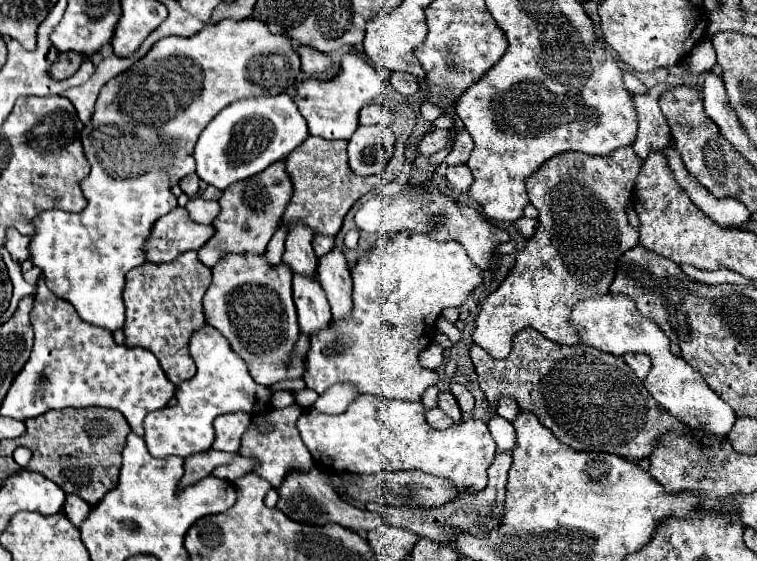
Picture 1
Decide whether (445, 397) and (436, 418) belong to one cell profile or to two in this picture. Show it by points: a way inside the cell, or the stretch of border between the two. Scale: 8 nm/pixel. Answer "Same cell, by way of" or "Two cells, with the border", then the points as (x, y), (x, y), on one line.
Two cells, with the border (438, 407), (440, 407), (440, 410), (442, 410), (444, 414), (447, 414), (455, 423)

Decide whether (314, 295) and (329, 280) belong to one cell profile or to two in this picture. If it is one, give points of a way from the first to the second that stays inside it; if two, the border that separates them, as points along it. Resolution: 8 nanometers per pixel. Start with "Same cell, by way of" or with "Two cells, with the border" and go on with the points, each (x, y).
Two cells, with the border (316, 278), (317, 281), (320, 283), (320, 286), (322, 286), (322, 288), (324, 289), (326, 298), (328, 299), (333, 321)

